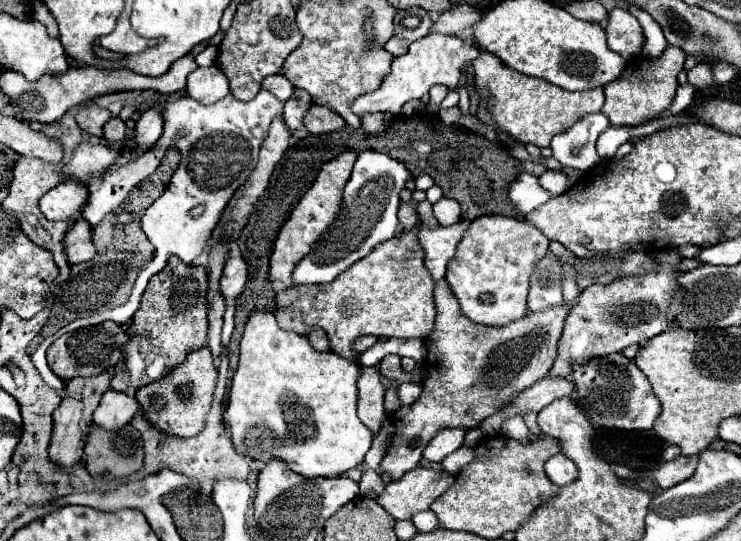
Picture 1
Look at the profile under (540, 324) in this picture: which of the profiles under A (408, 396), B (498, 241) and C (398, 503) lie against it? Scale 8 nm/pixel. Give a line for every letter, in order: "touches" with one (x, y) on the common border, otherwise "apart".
A: touches (416, 398)
B: touches (473, 321)
C: touches (406, 472)

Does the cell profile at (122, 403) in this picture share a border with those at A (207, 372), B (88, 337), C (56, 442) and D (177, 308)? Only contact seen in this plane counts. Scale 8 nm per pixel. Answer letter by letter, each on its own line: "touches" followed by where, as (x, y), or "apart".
A: touches (137, 402)
B: apart
C: touches (97, 406)
D: touches (122, 392)

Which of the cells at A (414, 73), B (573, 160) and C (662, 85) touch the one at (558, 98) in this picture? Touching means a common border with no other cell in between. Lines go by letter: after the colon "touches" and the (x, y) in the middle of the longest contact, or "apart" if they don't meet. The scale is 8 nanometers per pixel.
A: touches (473, 59)
B: touches (573, 125)
C: touches (604, 99)

